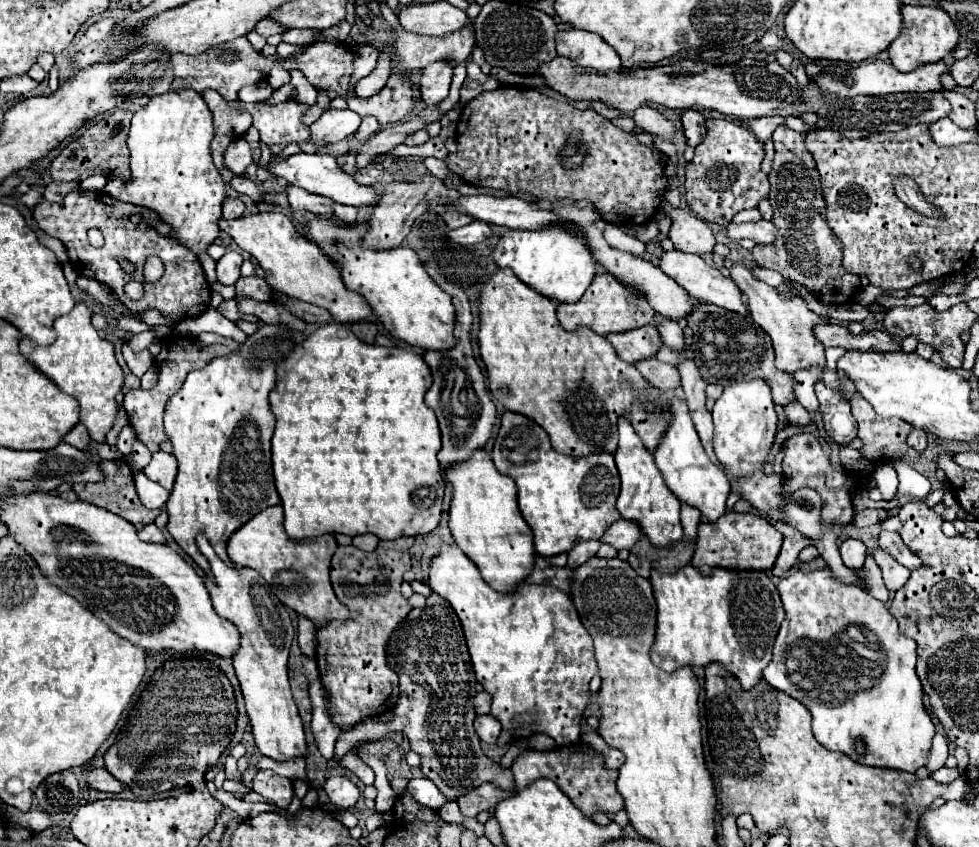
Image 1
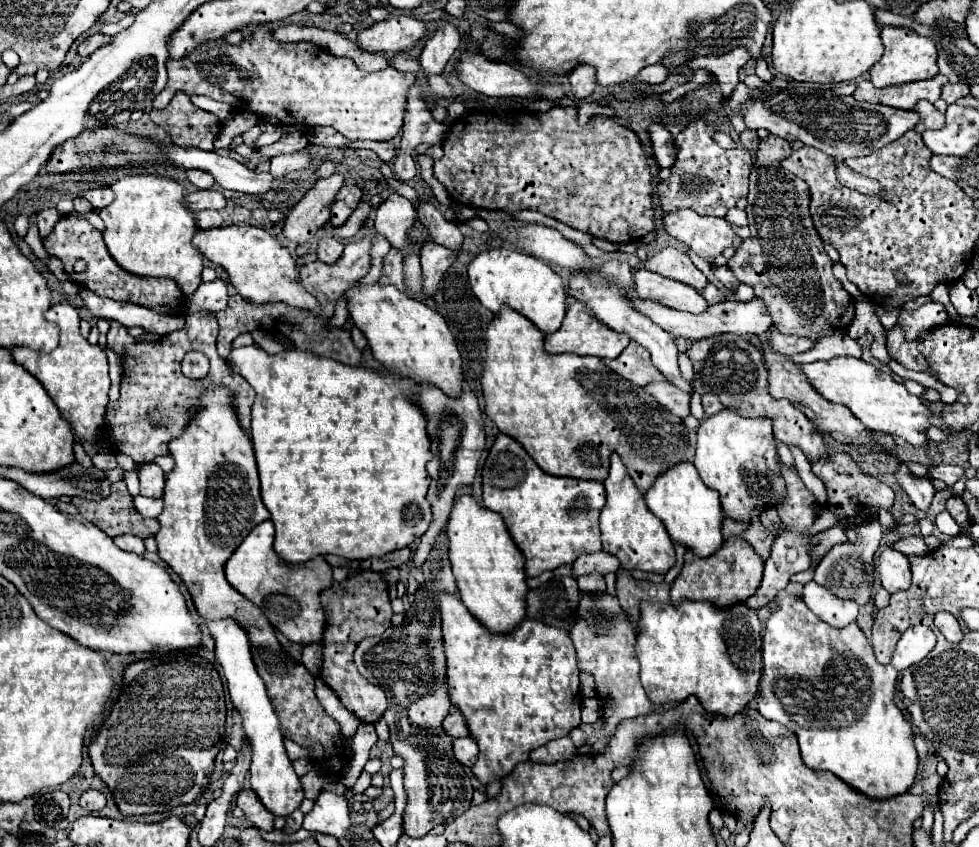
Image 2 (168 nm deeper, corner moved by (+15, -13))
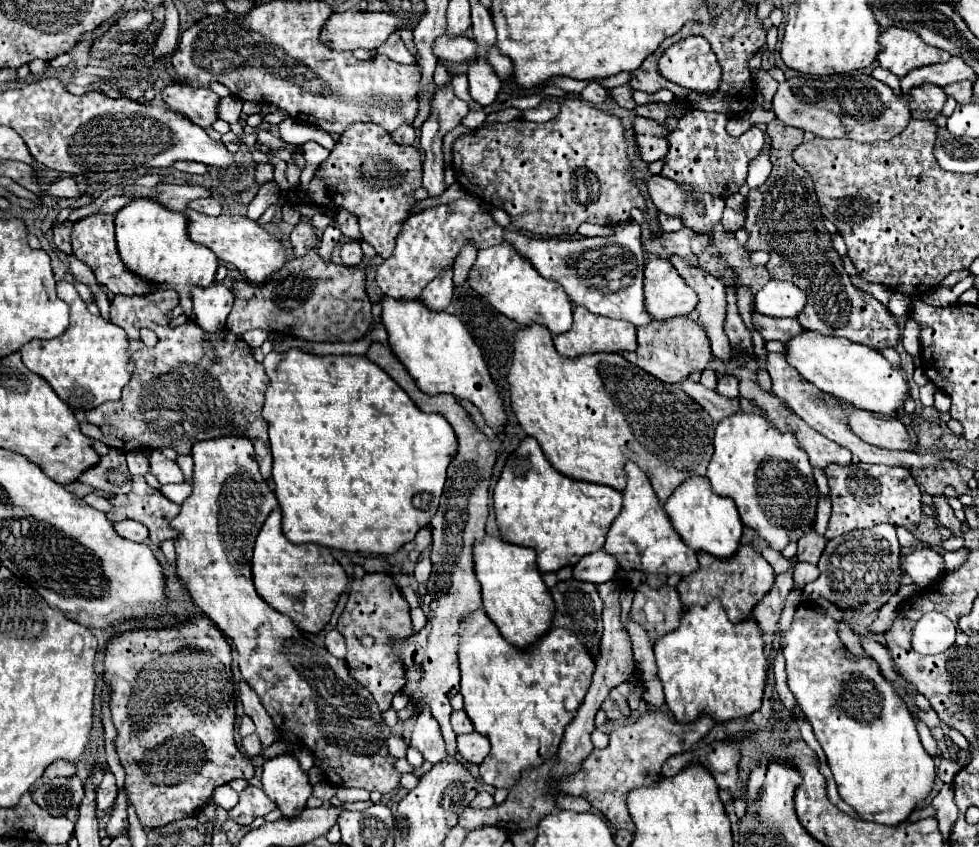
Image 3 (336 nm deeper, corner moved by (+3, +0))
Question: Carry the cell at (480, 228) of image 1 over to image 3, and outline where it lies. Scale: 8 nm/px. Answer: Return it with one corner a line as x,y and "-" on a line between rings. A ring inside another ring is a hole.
452,267
444,269
438,273
438,277
432,279
432,283
426,285
426,289
420,295
420,301
426,303
430,309
446,309
454,293
454,283
452,283

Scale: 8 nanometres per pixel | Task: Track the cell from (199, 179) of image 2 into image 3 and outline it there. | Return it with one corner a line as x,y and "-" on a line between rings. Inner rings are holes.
178,161
178,163
174,163
174,167
180,169
180,171
198,173
198,175
204,175
208,171
208,167
204,167
202,163
194,163
194,161

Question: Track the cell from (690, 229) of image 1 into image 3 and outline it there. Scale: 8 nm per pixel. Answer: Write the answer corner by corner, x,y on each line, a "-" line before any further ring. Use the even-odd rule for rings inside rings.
670,257
668,259
680,277
698,293
698,305
696,311
700,315
700,323
708,333
712,355
718,359
730,357
730,341
724,333
724,319
726,319
726,285
720,277
714,277
712,273
704,273
702,269
696,269
688,265
682,257

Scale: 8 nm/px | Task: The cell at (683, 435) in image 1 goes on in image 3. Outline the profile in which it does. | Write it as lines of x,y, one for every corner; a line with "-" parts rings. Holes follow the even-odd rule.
690,477
666,499
664,509
688,547
694,551
706,551
714,557
728,557
736,553
742,537
742,521
738,509
730,497
716,495
706,477

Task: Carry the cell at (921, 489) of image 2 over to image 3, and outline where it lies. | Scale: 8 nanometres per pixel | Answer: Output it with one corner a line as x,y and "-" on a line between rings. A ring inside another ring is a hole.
934,495
932,499
934,499
934,509
936,509
936,515
938,515
940,523
944,527
948,527
954,535
962,535
962,529
960,529
962,523
954,517
954,509
948,505
946,497
944,495

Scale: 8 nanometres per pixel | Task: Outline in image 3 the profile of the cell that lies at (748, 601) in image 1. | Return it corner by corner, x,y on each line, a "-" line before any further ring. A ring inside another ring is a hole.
710,601
704,607
692,605
682,611
680,625
672,633
658,637
654,645
658,679
662,681
666,703
678,721
694,721
700,713
710,713
716,721
730,721
744,715
752,715
762,705
762,693
768,675
768,657
764,649
762,629
754,617
740,623
732,623
718,601

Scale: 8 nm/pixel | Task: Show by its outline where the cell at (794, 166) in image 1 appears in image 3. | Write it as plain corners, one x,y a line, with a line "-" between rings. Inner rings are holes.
774,119
768,129
772,173
756,189
750,189
746,197
746,225
748,241
746,249
770,253
766,269
772,279
792,281
806,293
806,307
798,315
804,329
820,335
846,337
854,343
868,345
876,351
884,347
896,347
900,329
892,313
876,301
870,293
852,285
850,275
844,271
840,255
834,251
832,235
824,227
824,217
814,193
812,177
804,167
792,159
792,151
804,141
804,131
788,127

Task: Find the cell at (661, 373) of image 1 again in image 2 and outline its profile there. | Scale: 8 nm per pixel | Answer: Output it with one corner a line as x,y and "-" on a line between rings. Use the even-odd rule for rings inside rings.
654,382
654,384
648,384
646,388
648,388
648,394
652,394
672,414
680,418
690,416
690,394
682,392
672,382

